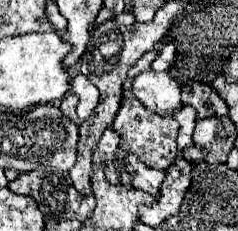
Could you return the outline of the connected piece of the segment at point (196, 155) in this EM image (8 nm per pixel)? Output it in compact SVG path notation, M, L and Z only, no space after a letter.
M193 144L193 146L185 148L185 150L181 150L181 156L183 156L185 160L189 160L191 164L199 164L199 162L205 160L207 152L203 152L203 148L197 148L197 144Z

